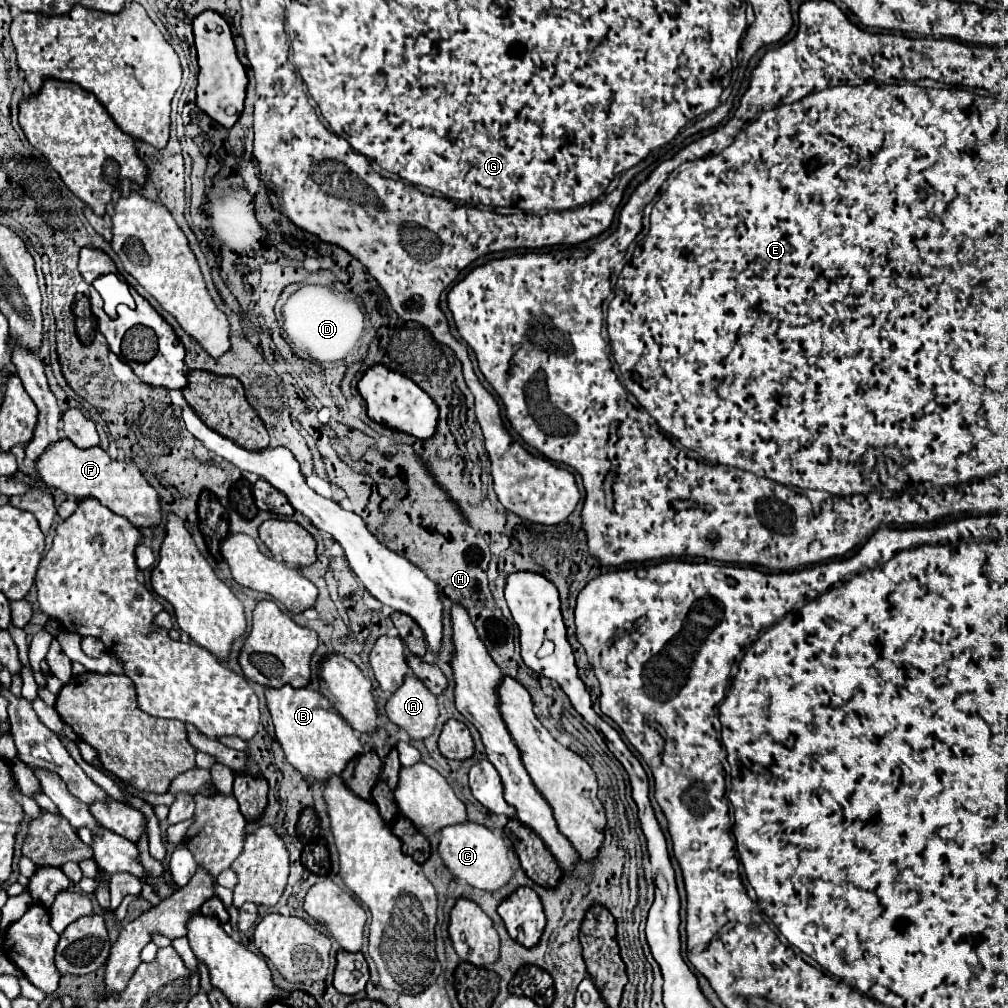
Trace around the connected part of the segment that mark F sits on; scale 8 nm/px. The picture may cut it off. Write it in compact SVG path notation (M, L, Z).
M68 439L58 441L38 459L38 471L48 487L60 489L76 499L96 497L110 511L126 517L134 527L156 527L162 521L162 505L156 489L144 479L136 465L114 461L102 447L78 449Z

